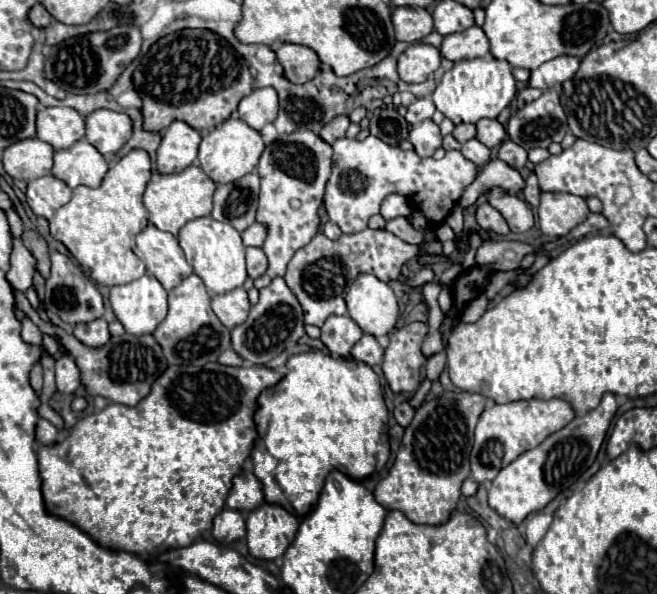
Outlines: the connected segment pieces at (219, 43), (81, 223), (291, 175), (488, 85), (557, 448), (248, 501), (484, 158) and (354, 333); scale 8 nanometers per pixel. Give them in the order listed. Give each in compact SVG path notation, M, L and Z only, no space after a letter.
M179 30L157 40L139 62L133 74L133 84L143 100L143 128L151 132L159 132L175 120L183 120L191 128L205 132L225 122L237 110L241 98L253 92L253 76L249 74L245 60L223 38L209 30Z
M133 150L109 168L99 188L77 186L73 198L61 206L49 222L51 236L67 246L81 268L105 286L127 284L145 274L145 264L133 252L135 236L147 226L147 212L143 208L143 192L151 178L151 162L147 152Z
M293 132L265 146L257 164L261 178L257 222L267 230L267 238L261 248L267 258L273 258L273 272L259 276L255 280L255 288L265 288L273 278L283 277L293 254L317 236L321 228L319 208L323 204L325 184L331 176L331 156L331 146L313 132Z
M483 56L475 60L461 60L443 74L441 82L433 92L433 102L439 112L445 114L455 126L457 124L475 124L481 118L497 118L499 112L515 98L515 78L507 60L493 56Z
M605 394L595 410L575 416L573 422L545 438L537 448L521 454L493 480L493 486L489 490L489 506L513 524L521 524L529 514L543 510L559 492L567 490L583 474L583 470L595 462L615 412L615 396Z
M247 460L243 464L241 474L237 474L233 478L233 488L231 488L229 496L227 496L227 508L239 510L239 512L251 512L257 506L261 506L263 502L265 502L263 486L257 480L257 476L253 474L251 460Z
M469 140L469 142L465 142L463 146L461 146L461 154L467 158L467 160L471 160L473 164L477 164L477 166L483 166L483 164L487 164L489 162L489 158L491 158L491 150L485 146L485 144L481 144L479 140Z
M329 316L321 326L321 342L329 348L331 354L349 354L361 336L361 328L349 316Z

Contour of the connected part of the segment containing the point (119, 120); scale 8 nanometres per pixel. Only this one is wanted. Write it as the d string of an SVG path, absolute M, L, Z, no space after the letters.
M97 110L85 120L85 138L101 152L115 154L131 136L133 122L125 112Z

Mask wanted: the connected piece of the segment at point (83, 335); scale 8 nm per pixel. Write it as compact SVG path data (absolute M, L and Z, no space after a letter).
M103 318L93 320L89 324L77 324L73 330L73 336L89 348L101 348L111 338L109 330L107 330L107 322Z

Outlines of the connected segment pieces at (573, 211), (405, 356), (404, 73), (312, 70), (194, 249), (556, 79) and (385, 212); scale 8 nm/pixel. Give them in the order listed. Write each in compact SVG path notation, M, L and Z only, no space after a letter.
M541 192L537 215L541 232L549 238L557 238L581 224L589 216L589 208L581 196Z
M411 322L403 328L397 328L391 338L389 346L385 348L385 358L383 358L383 374L391 386L393 392L415 392L421 384L421 366L425 362L425 356L421 352L423 340L429 334L427 322Z
M417 42L399 56L397 72L403 82L425 82L427 76L439 68L441 60L441 52L435 46Z
M277 44L275 54L279 64L283 66L285 78L291 80L293 84L305 84L313 80L315 74L319 72L319 66L321 66L319 56L307 46Z
M211 216L207 218L195 218L189 220L177 236L187 262L193 266L195 260L195 274L201 276L209 292L215 294L225 294L231 292L247 280L247 270L245 270L245 246L241 242L241 234L227 222L217 222Z
M559 56L559 58L553 58L553 60L541 64L539 68L535 68L531 72L529 86L541 88L541 90L549 90L555 84L563 84L565 80L569 80L577 72L579 62L581 60L575 58L575 56Z
M387 196L385 198L385 204L381 204L381 216L389 222L393 218L399 218L399 216L405 216L409 218L413 212L413 206L409 204L409 200L405 200L405 196Z

